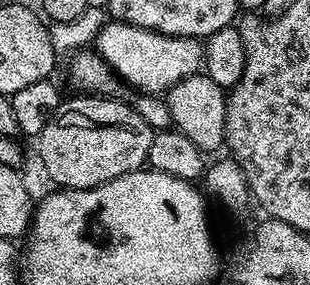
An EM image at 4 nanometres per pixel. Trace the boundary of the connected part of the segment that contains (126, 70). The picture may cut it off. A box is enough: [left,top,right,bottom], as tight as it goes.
[95,22,205,94]

